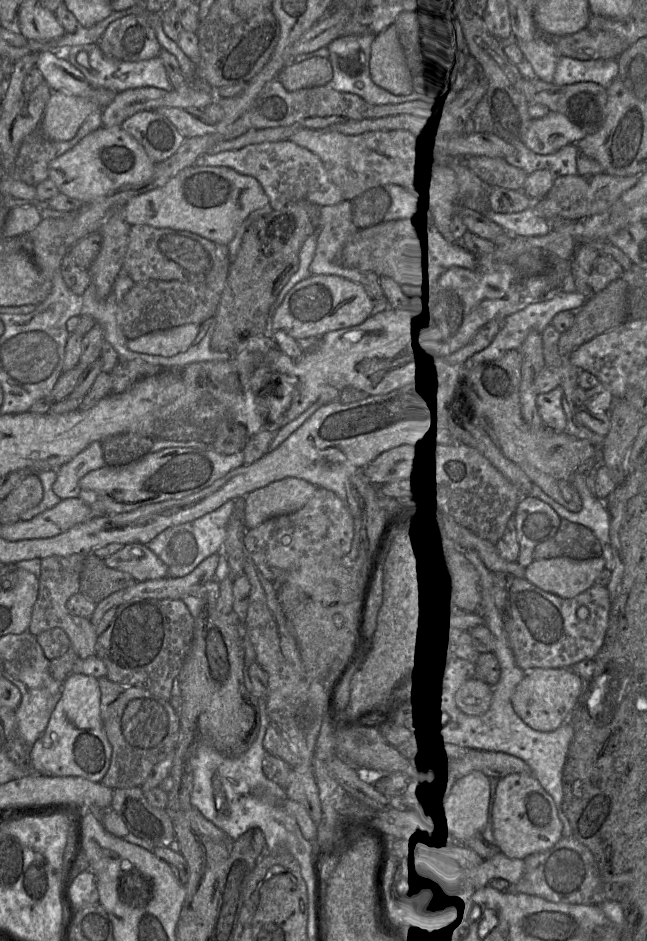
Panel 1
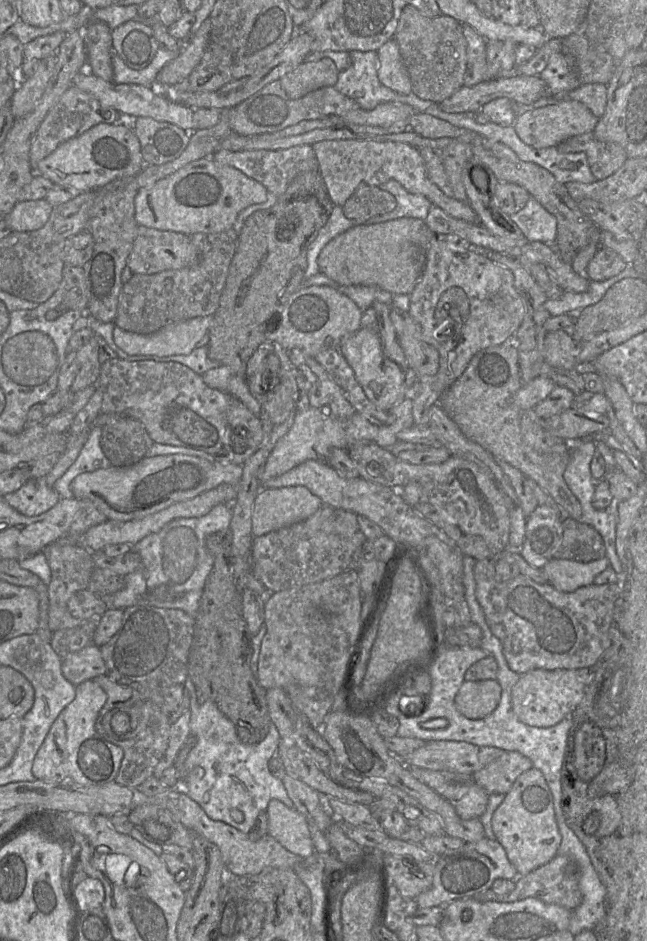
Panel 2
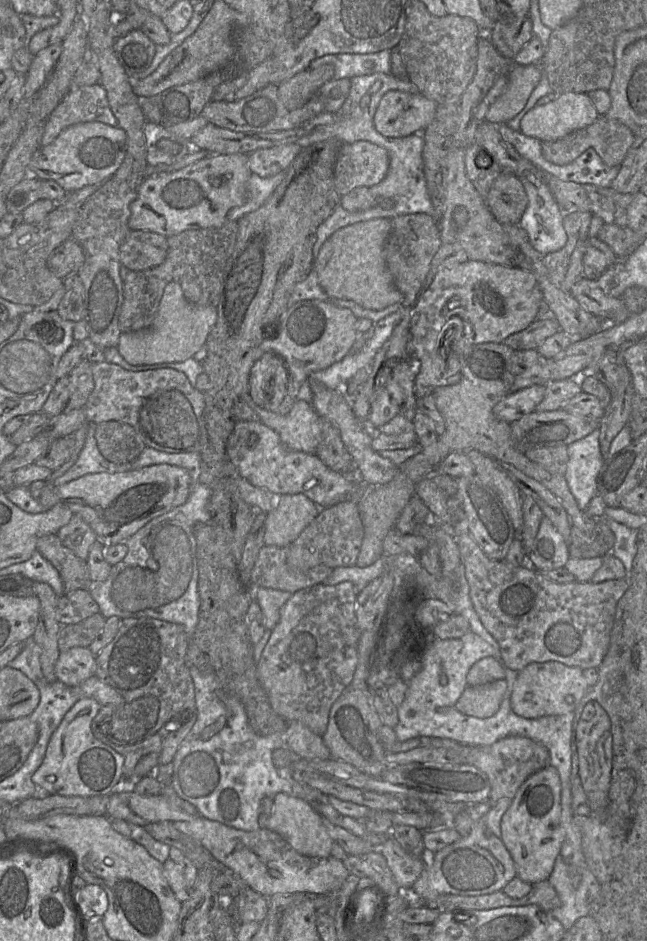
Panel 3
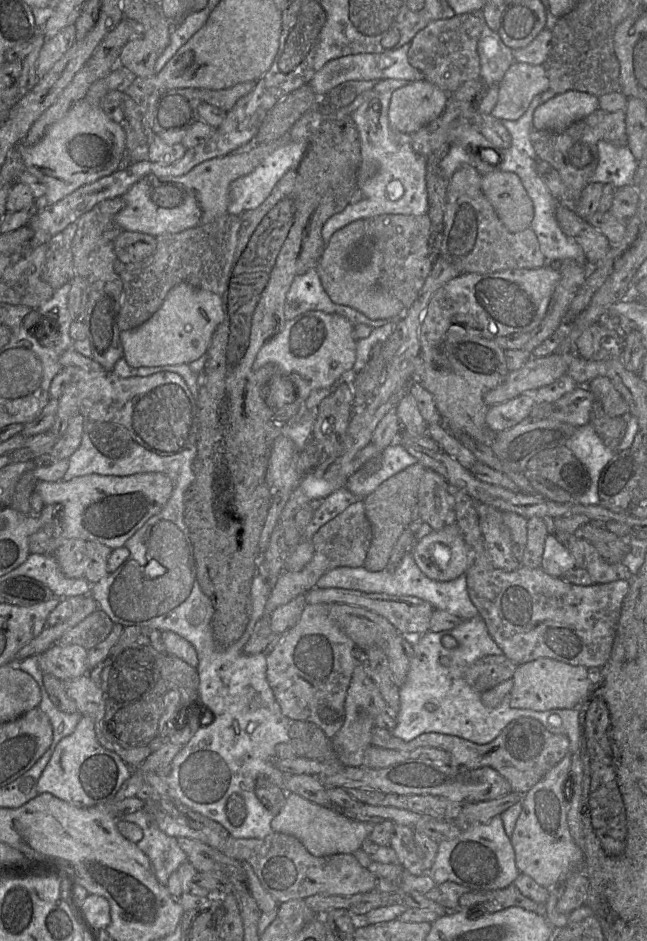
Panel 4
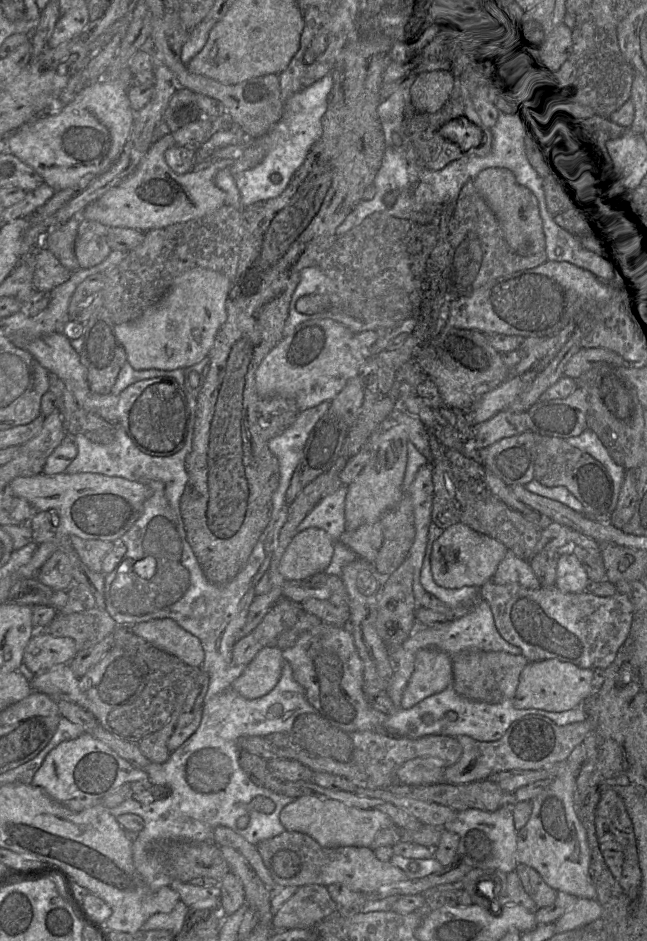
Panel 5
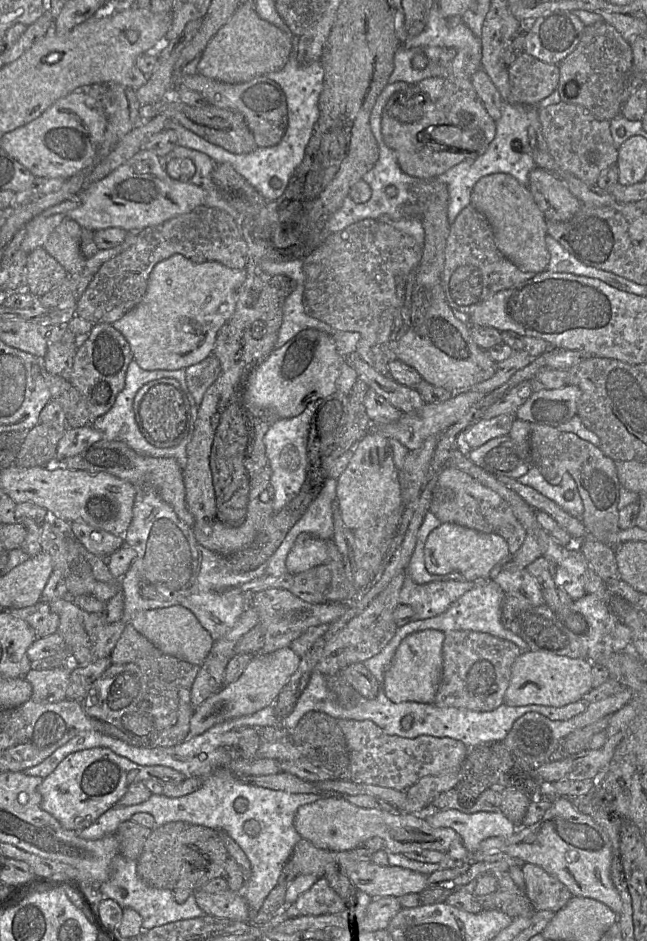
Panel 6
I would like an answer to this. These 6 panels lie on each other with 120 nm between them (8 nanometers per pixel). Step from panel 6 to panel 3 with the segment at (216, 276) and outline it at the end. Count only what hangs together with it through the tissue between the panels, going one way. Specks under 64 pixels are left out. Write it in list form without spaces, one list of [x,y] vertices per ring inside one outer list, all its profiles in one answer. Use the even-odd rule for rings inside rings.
[[[170,282],[164,289],[157,314],[151,326],[136,332],[122,332],[117,349],[131,365],[151,365],[183,362],[205,345],[207,337],[217,322],[217,309],[190,303],[184,296],[181,286]]]

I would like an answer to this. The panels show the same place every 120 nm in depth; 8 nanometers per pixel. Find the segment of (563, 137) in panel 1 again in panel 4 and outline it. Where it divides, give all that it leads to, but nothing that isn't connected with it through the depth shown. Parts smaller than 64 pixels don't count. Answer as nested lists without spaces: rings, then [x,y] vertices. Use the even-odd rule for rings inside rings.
[[[568,91],[555,95],[535,110],[534,129],[562,131],[572,123],[590,115],[597,108],[598,98],[585,92]]]

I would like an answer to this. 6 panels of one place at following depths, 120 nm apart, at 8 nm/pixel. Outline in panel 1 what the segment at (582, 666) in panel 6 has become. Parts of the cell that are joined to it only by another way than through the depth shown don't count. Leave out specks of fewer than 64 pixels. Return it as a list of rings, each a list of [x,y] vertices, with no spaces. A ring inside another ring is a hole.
[[[534,668],[526,671],[511,696],[517,716],[530,728],[550,732],[568,721],[576,706],[583,681],[570,668]]]

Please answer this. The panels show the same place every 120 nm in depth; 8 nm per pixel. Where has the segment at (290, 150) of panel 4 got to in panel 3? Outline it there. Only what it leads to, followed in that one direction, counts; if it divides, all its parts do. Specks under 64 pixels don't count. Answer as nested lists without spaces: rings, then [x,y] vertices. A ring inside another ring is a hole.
[[[284,172],[267,178],[251,173],[251,177],[247,182],[247,201],[242,206],[231,209],[227,213],[227,219],[238,222],[244,215],[259,209],[283,179]]]

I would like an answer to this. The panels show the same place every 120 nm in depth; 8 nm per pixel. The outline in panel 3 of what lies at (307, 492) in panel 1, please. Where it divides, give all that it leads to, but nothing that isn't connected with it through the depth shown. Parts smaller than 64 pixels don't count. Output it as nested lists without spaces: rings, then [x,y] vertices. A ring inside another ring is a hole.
[[[304,494],[278,496],[274,509],[266,514],[265,544],[288,547],[317,517],[319,509]]]

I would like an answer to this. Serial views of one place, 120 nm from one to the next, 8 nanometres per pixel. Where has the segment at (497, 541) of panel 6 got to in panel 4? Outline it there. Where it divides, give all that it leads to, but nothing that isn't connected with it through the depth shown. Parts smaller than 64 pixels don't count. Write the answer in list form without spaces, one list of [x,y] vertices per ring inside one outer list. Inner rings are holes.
[[[456,523],[416,541],[410,554],[420,570],[438,582],[457,579],[467,572],[474,560]]]

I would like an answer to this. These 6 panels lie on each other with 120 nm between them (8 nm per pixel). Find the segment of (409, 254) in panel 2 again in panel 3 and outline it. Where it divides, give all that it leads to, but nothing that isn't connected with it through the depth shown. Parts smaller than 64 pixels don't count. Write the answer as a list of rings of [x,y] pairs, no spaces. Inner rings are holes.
[[[388,218],[357,222],[337,230],[324,242],[314,261],[314,271],[329,297],[351,300],[370,310],[402,303],[403,295],[394,285],[385,260],[391,223]]]

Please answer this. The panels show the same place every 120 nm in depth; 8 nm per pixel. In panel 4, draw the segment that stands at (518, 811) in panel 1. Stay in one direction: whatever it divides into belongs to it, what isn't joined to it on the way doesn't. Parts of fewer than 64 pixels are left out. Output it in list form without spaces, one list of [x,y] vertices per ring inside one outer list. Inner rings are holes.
[[[568,753],[525,793],[522,812],[511,836],[519,872],[548,889],[555,888],[574,868],[584,862],[584,851],[574,842],[568,827],[570,783],[574,777],[572,755]]]

